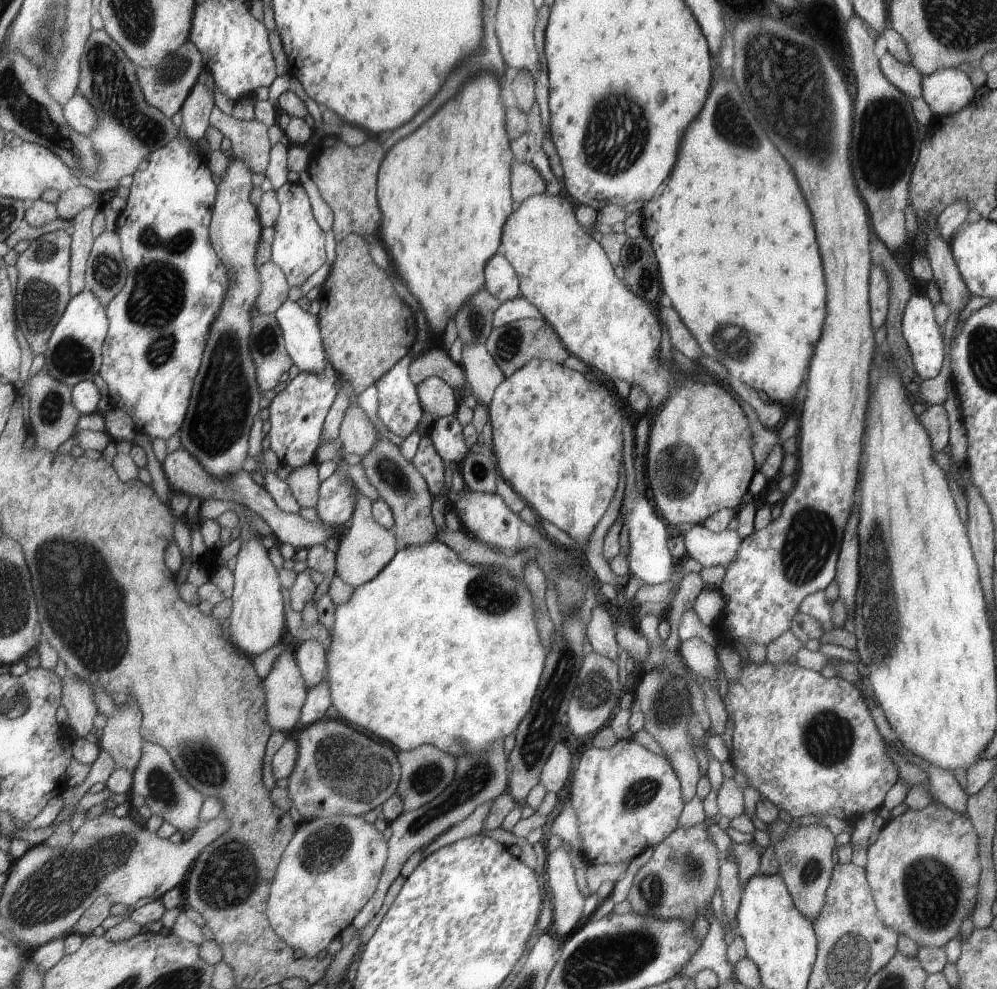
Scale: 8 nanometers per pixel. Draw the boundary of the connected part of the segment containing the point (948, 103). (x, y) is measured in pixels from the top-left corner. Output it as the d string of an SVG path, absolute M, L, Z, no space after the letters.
M956 67L938 68L921 81L923 100L933 116L957 113L975 97L970 77Z

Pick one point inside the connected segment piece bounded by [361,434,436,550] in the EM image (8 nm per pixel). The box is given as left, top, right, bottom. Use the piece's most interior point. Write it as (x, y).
(397, 481)

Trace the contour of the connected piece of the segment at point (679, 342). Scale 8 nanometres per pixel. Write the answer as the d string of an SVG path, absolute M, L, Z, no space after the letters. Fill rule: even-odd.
M673 307L659 308L660 320L665 322L670 336L670 344L675 350L679 350L683 356L695 361L701 352L696 338L690 330L681 322L679 315Z

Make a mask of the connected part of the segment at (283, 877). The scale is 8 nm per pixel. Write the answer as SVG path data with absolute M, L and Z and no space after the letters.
M337 815L336 817L321 817L310 821L304 820L298 823L298 832L295 833L294 840L287 845L286 852L283 853L282 861L278 866L278 873L274 878L274 884L271 887L270 901L267 903L270 923L278 930L278 933L297 950L303 950L307 957L318 957L331 942L335 936L340 935L347 926L352 924L355 917L363 910L363 907L373 898L378 889L383 871L386 868L386 862L390 853L390 841L383 836L373 823L367 822L363 815L349 816Z

